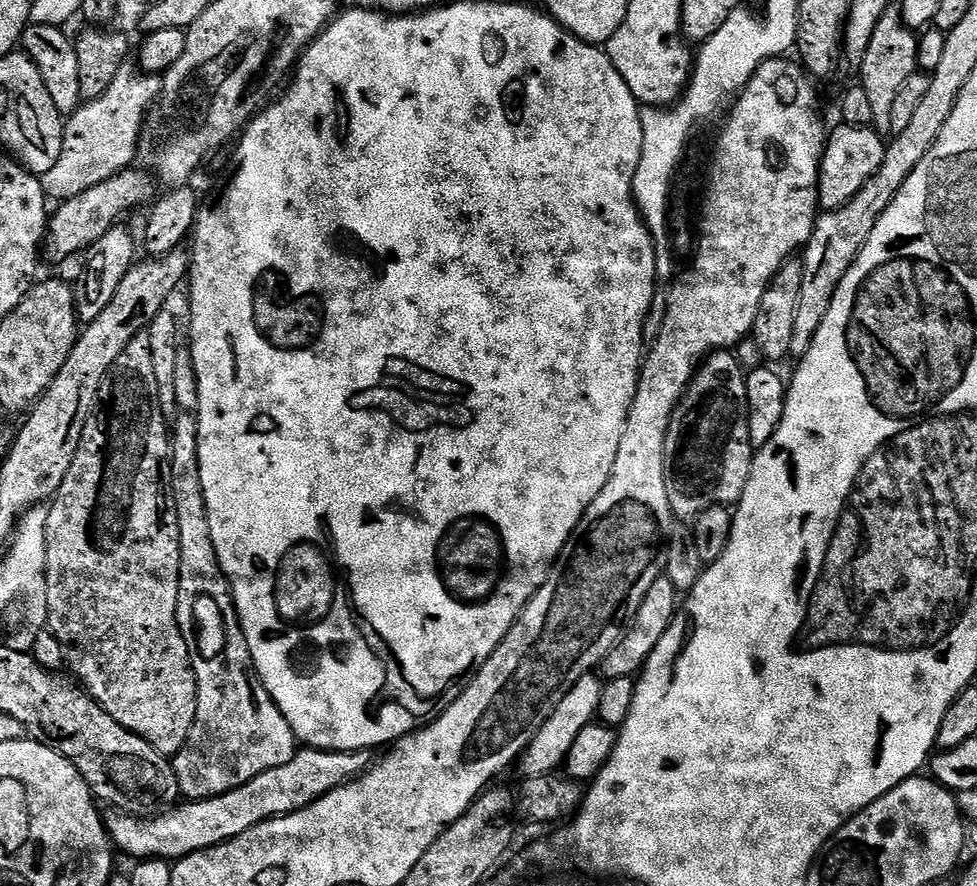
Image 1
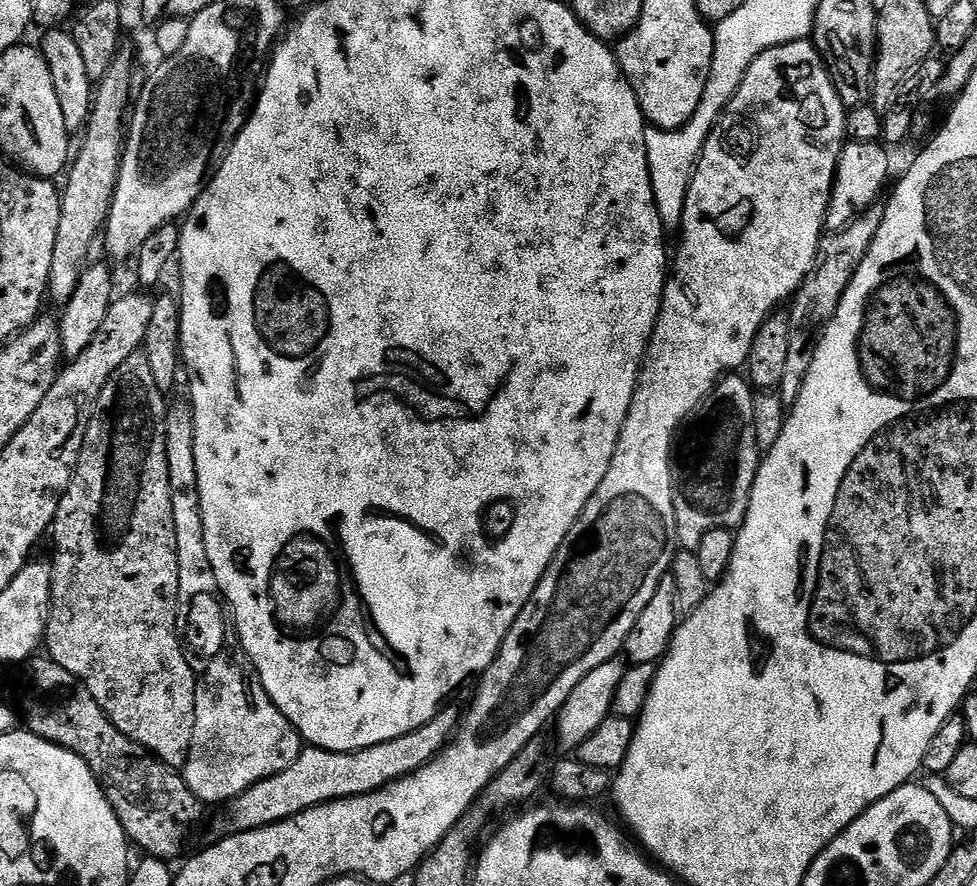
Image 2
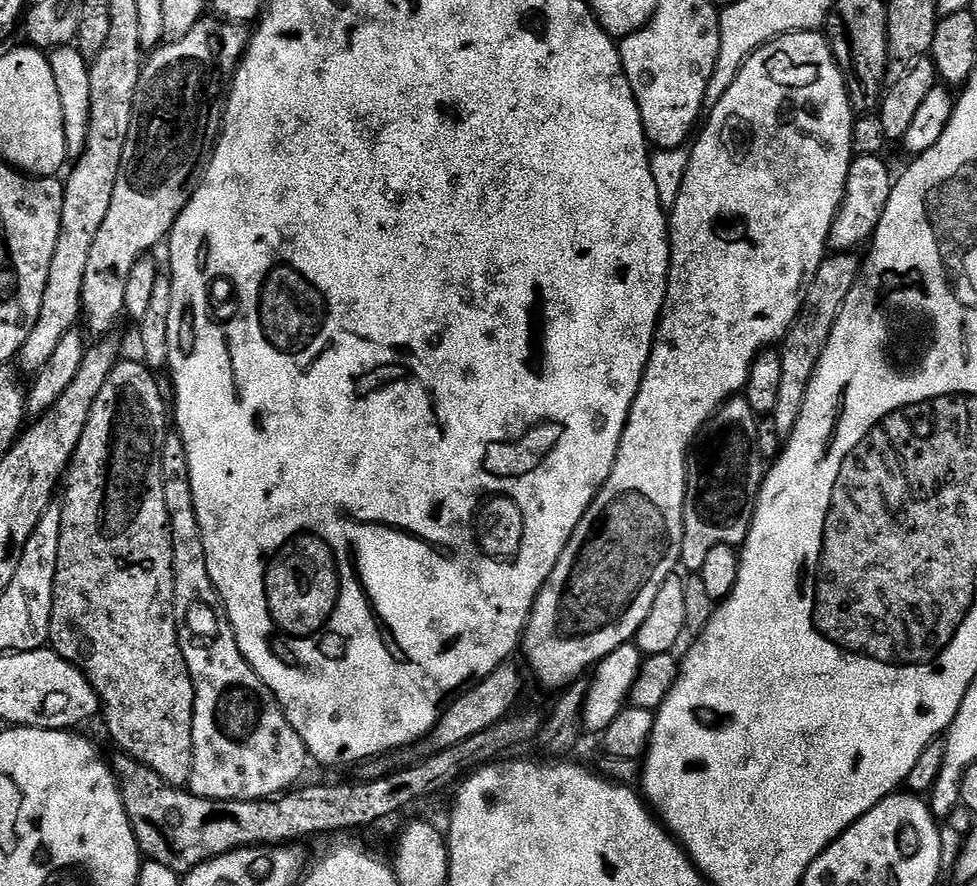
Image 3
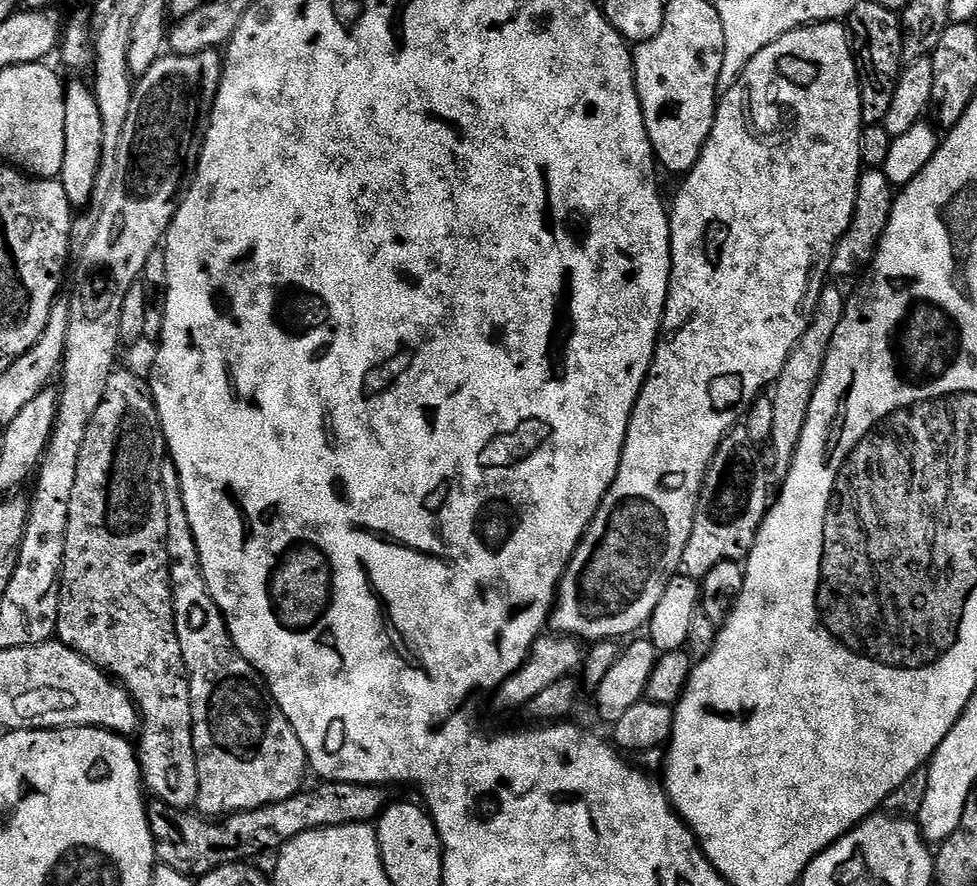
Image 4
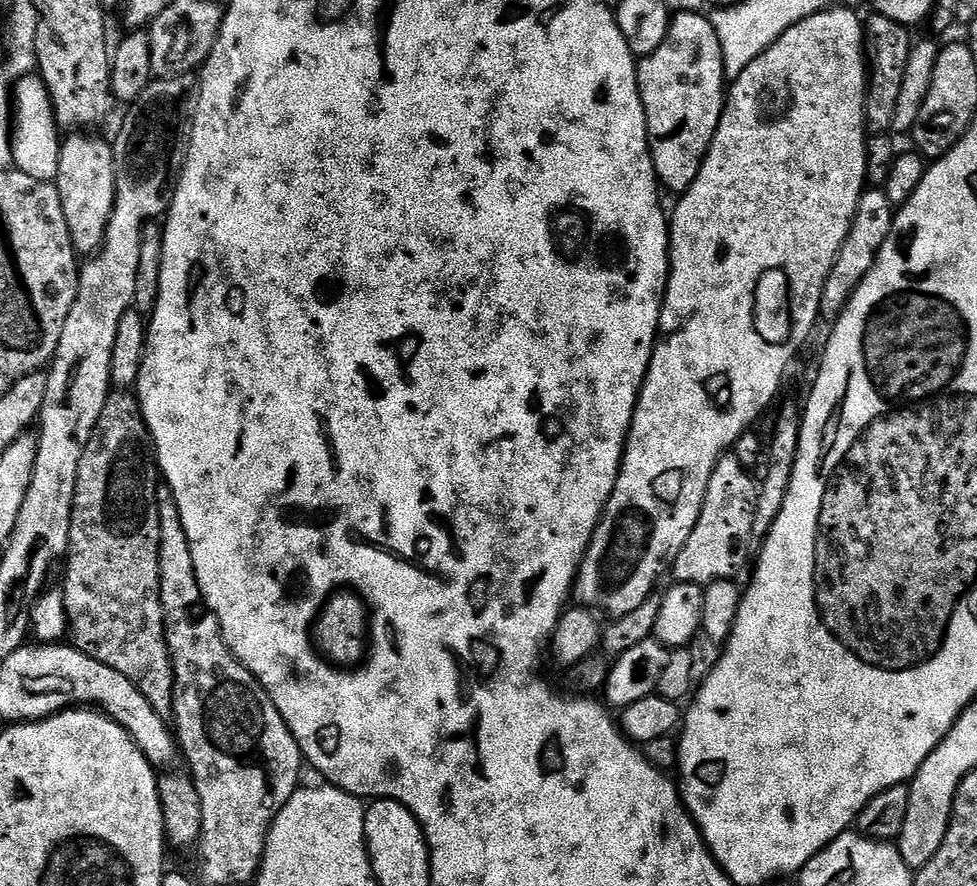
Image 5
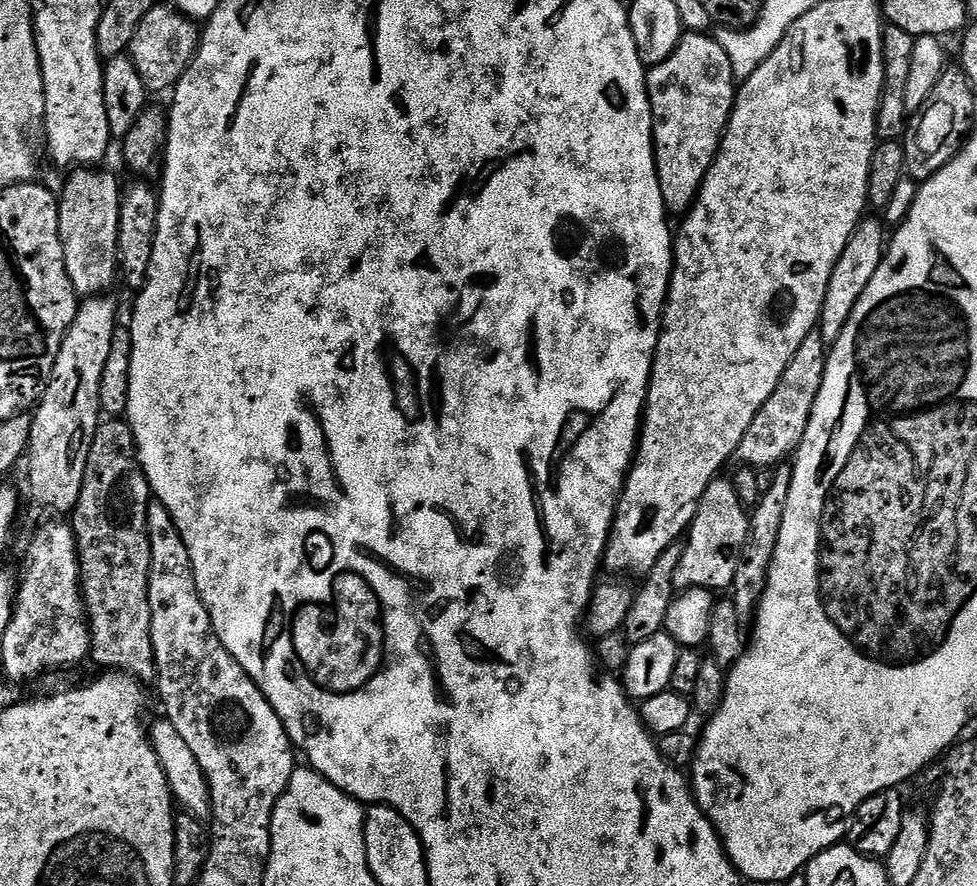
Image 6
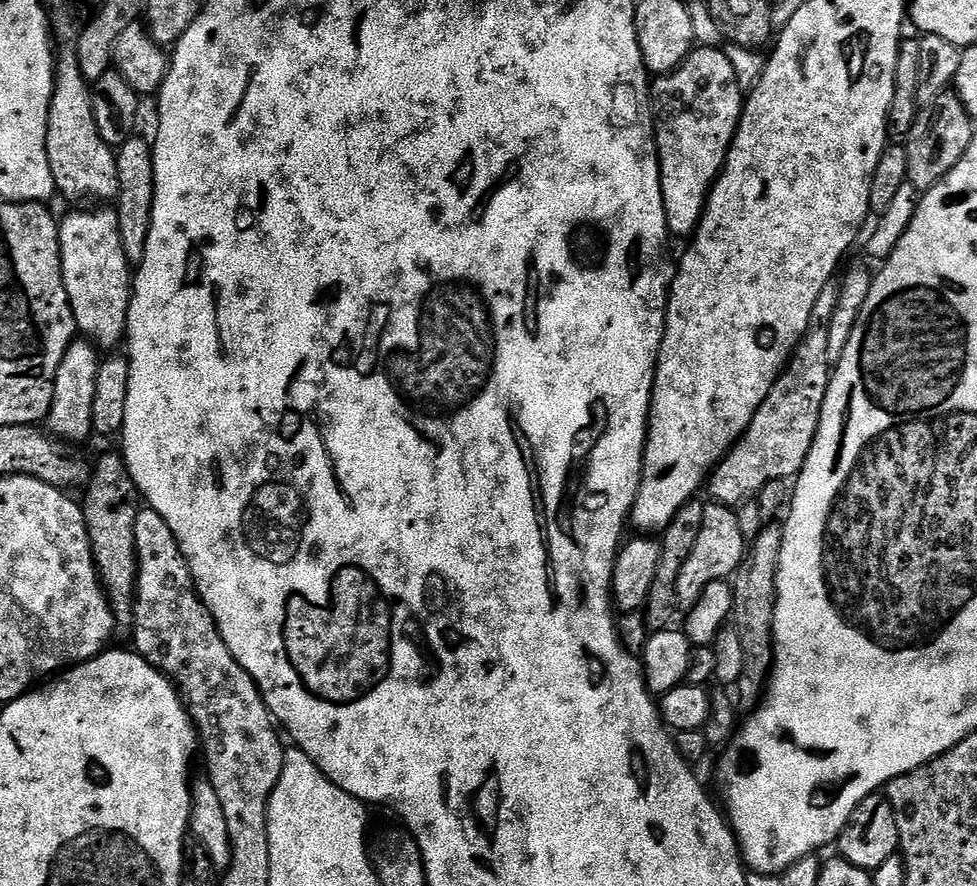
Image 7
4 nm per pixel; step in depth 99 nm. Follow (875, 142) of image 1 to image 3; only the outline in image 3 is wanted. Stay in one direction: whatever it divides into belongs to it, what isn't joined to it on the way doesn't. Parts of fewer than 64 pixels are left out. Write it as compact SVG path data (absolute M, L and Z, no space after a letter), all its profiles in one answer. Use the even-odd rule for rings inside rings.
M856 156L850 166L850 174L846 178L846 194L840 203L838 214L830 226L828 235L828 252L856 252L863 249L871 241L878 230L878 222L882 222L882 214L886 214L886 202L890 202L894 172L883 164L880 156Z

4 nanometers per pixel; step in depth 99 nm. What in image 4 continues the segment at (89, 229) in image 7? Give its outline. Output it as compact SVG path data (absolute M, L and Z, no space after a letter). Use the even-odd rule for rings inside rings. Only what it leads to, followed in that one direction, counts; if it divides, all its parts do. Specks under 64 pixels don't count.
M80 78L68 80L64 89L66 102L66 155L62 157L62 170L59 174L60 185L66 190L66 198L74 206L93 199L96 179L102 158L102 116L98 111L98 102L91 87Z

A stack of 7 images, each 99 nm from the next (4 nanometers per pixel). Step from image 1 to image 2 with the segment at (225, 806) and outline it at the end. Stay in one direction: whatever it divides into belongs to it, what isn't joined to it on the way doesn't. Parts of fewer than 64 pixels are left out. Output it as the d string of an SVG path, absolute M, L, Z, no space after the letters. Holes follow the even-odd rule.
M441 707L426 726L418 726L418 730L402 734L402 738L390 738L390 742L378 742L378 746L366 746L357 752L305 747L299 758L286 766L286 770L250 786L250 790L231 801L233 829L249 832L265 828L319 804L377 792L409 772L417 772L451 742L462 723L461 709L448 707Z

